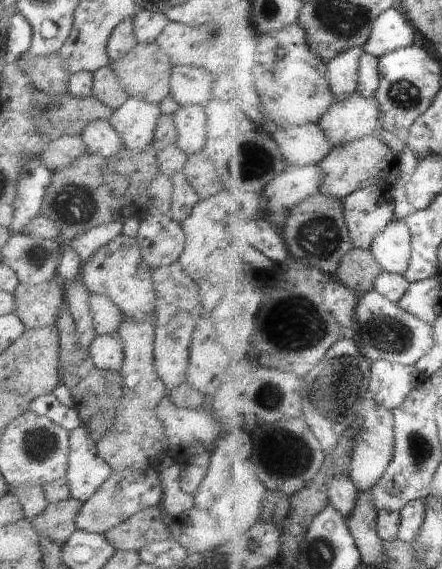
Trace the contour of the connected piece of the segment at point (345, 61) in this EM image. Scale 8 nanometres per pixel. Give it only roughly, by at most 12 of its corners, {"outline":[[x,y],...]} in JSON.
{"outline":[[366,48],[328,62],[332,89],[342,99],[359,91]]}

